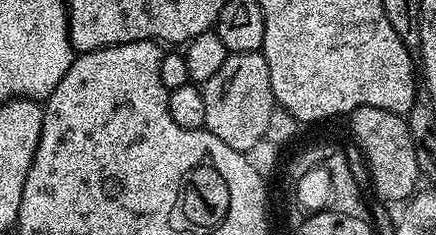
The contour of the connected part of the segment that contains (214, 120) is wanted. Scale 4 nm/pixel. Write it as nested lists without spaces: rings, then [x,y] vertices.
[[[262,51],[236,52],[228,55],[225,66],[213,74],[206,84],[202,85],[205,98],[205,128],[212,132],[225,146],[247,154],[266,137],[269,126],[269,114],[277,105],[275,95],[269,82],[269,66]]]

